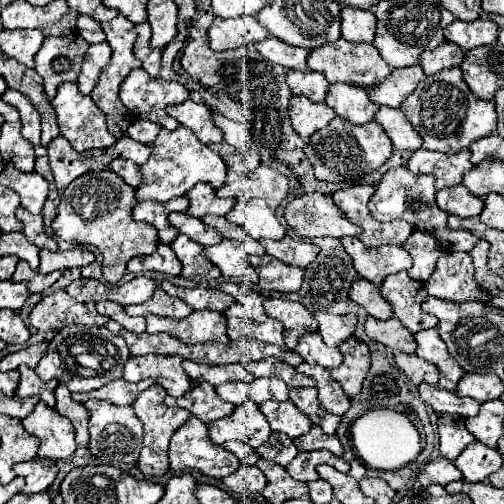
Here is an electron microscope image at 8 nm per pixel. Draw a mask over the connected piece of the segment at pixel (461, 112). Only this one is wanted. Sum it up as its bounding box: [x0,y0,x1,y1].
[400,68,496,152]

